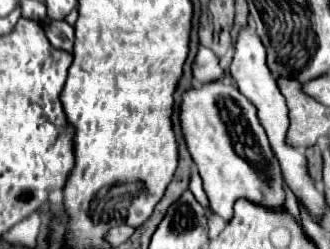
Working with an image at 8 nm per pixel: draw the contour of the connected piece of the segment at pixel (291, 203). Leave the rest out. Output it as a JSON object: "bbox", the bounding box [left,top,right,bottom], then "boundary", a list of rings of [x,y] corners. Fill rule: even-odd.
{"bbox":[284,185,301,224],"boundary":[[[285,185],[284,189],[286,193],[285,207],[287,208],[287,210],[289,210],[289,212],[291,212],[291,214],[293,214],[293,217],[295,218],[295,220],[297,220],[297,223],[301,224],[296,197],[287,185]]]}

